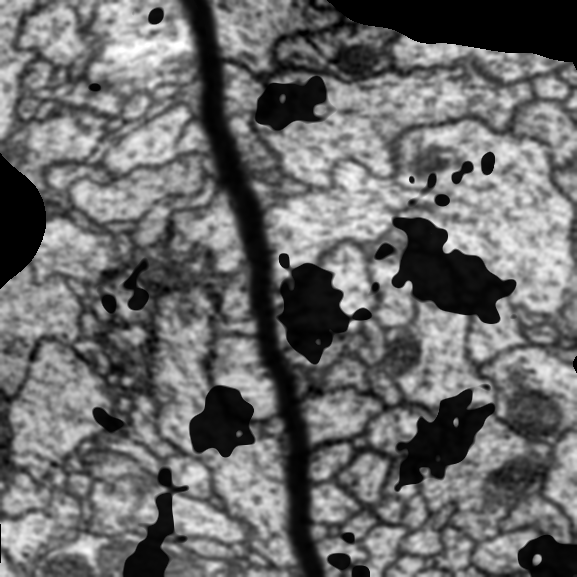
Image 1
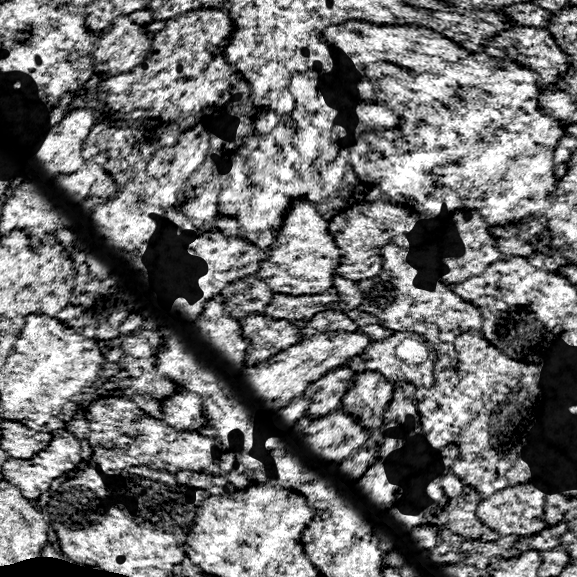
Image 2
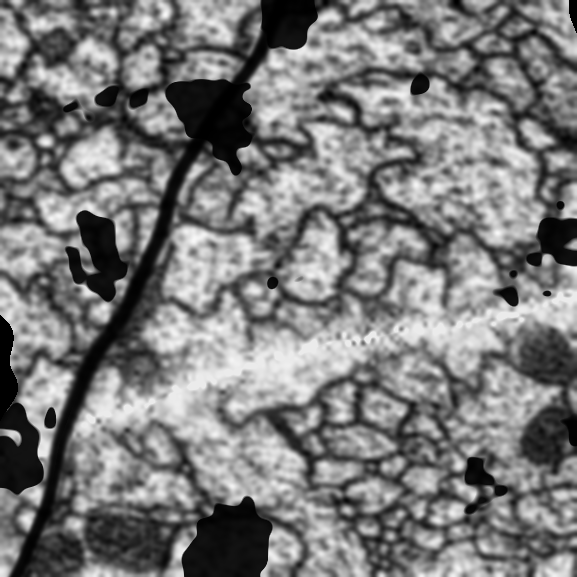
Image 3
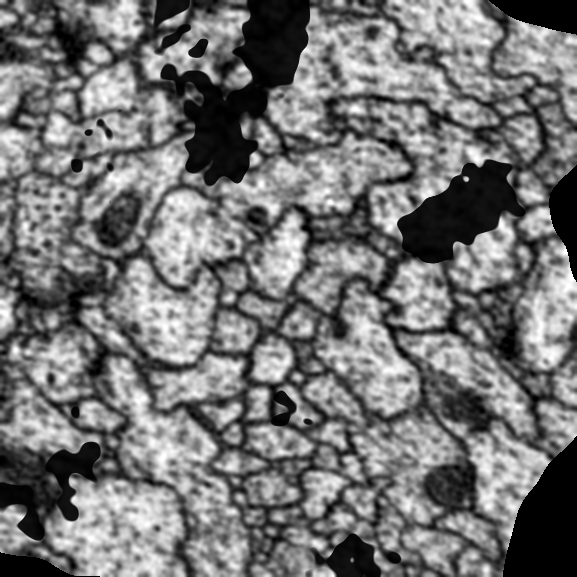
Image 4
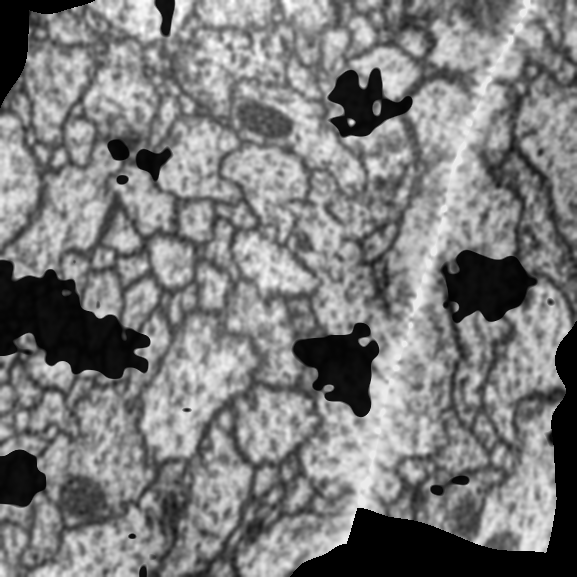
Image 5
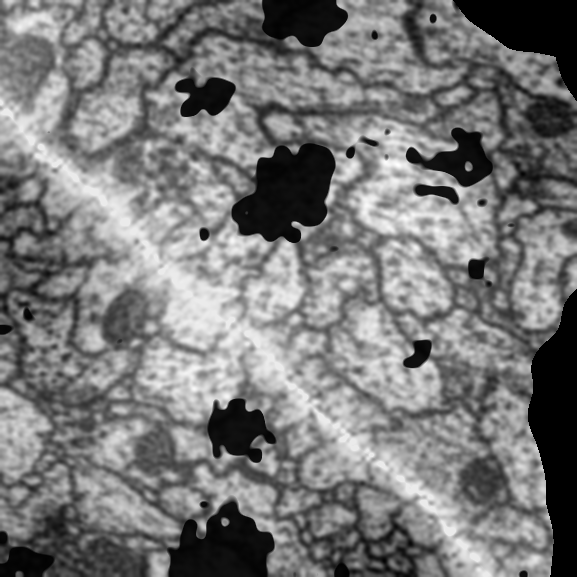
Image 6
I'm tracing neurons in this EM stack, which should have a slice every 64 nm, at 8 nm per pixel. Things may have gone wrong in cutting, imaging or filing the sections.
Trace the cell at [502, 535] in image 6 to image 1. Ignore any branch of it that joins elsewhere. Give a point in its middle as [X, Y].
[530, 512]

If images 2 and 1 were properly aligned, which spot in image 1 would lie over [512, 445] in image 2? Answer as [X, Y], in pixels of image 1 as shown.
[507, 500]

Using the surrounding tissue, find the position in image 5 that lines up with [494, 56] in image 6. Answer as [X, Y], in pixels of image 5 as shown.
[522, 460]

